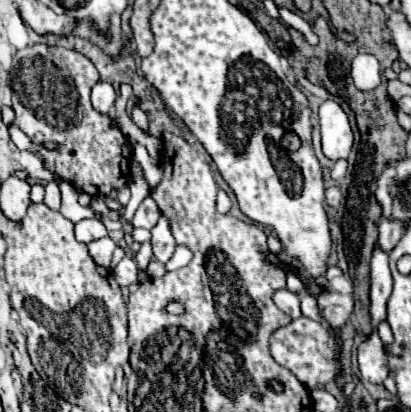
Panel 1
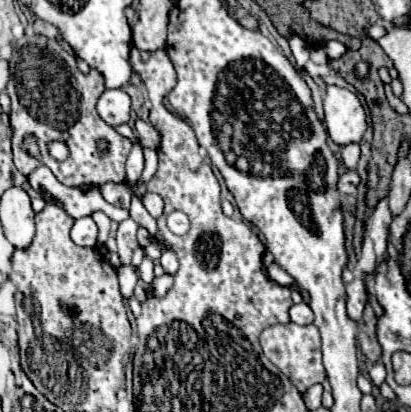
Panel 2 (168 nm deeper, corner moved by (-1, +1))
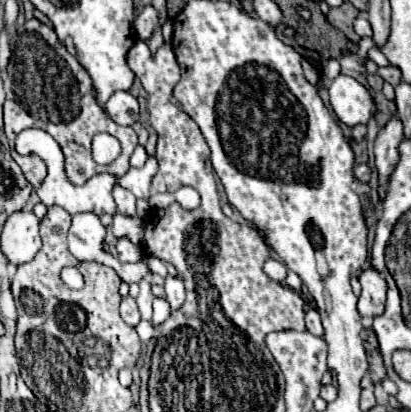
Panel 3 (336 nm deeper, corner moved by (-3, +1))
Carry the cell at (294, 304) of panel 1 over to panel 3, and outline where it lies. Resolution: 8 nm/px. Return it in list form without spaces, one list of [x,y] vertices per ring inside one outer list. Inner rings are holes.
[[[309,310],[305,314],[305,324],[307,324],[307,330],[315,336],[323,336],[323,326],[321,326],[321,318],[319,318],[319,312],[315,310]]]

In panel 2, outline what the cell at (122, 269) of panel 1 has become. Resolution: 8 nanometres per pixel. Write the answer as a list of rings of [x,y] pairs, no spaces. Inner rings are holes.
[[[131,218],[123,220],[118,226],[116,241],[117,253],[121,258],[121,264],[131,264],[131,254],[133,254],[133,250],[137,246],[137,230],[138,225]]]

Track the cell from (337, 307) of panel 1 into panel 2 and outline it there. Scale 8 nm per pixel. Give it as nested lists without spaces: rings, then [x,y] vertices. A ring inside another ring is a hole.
[[[355,278],[353,282],[349,282],[345,286],[345,292],[347,292],[347,316],[351,320],[357,320],[361,314],[363,314],[363,308],[365,308],[365,302],[369,300],[371,306],[375,308],[375,312],[381,316],[381,308],[377,304],[377,300],[373,296],[369,296],[367,292],[367,286],[361,278]]]

